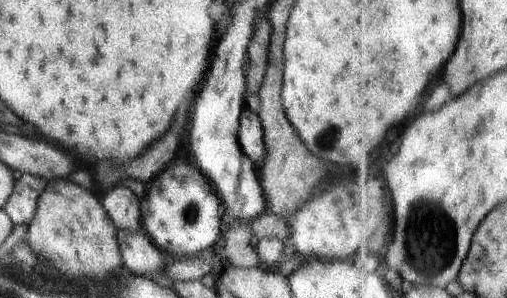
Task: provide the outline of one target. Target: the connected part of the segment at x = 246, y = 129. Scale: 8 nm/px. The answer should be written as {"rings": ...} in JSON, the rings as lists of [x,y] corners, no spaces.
{"rings":[[[244,108],[240,117],[240,130],[238,132],[239,145],[243,153],[261,168],[266,156],[264,146],[264,133],[259,118],[250,109]]]}

